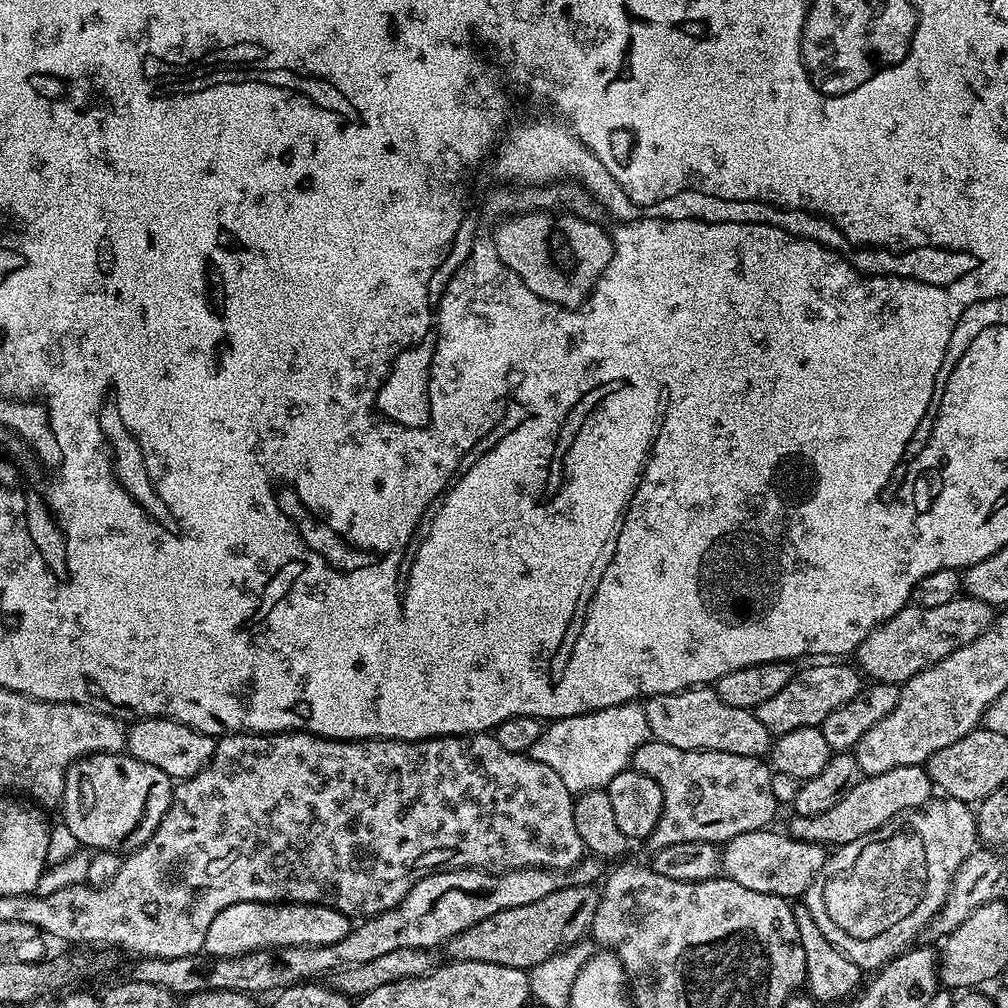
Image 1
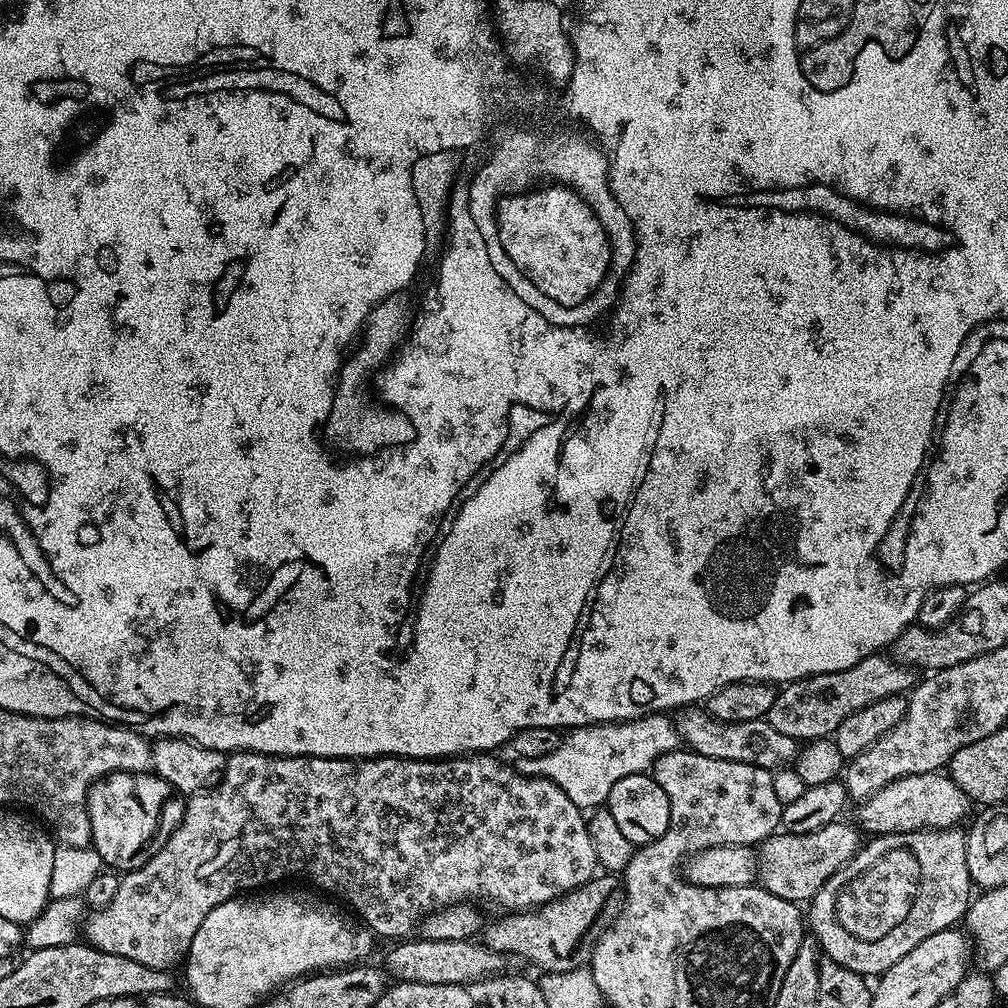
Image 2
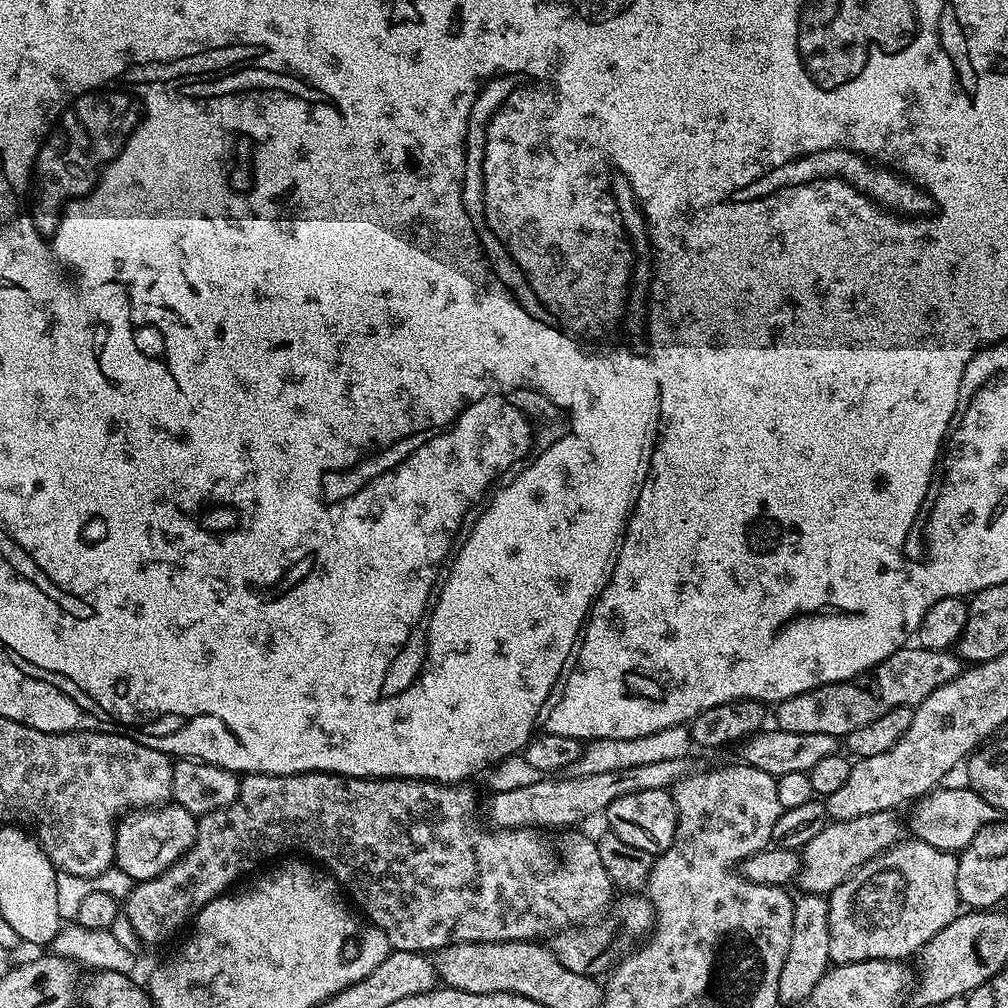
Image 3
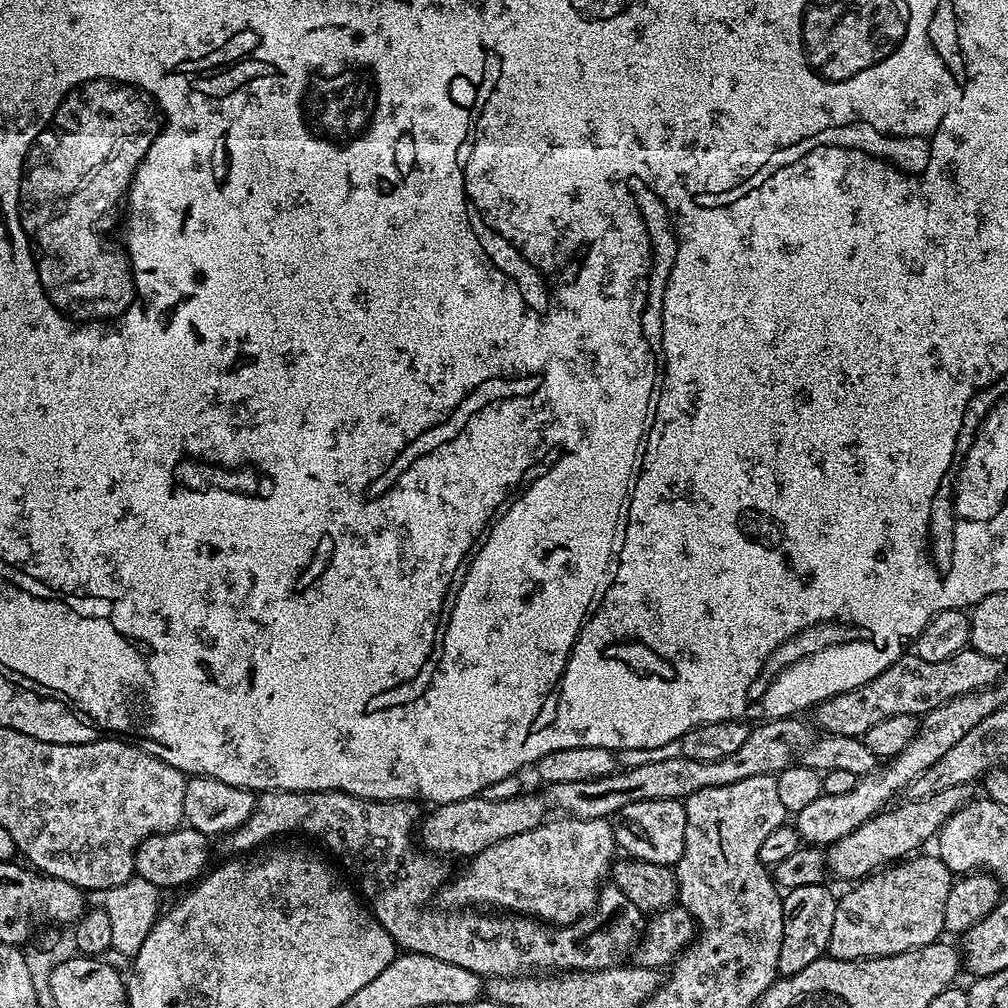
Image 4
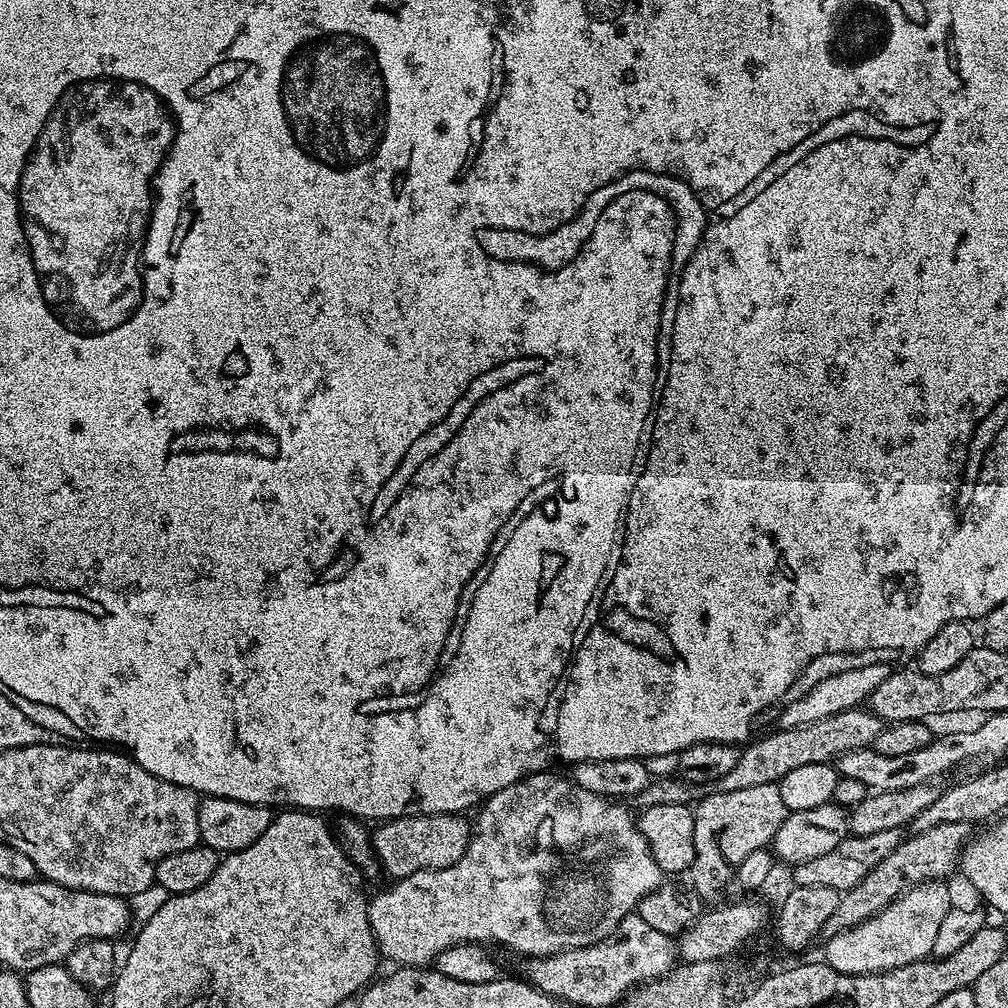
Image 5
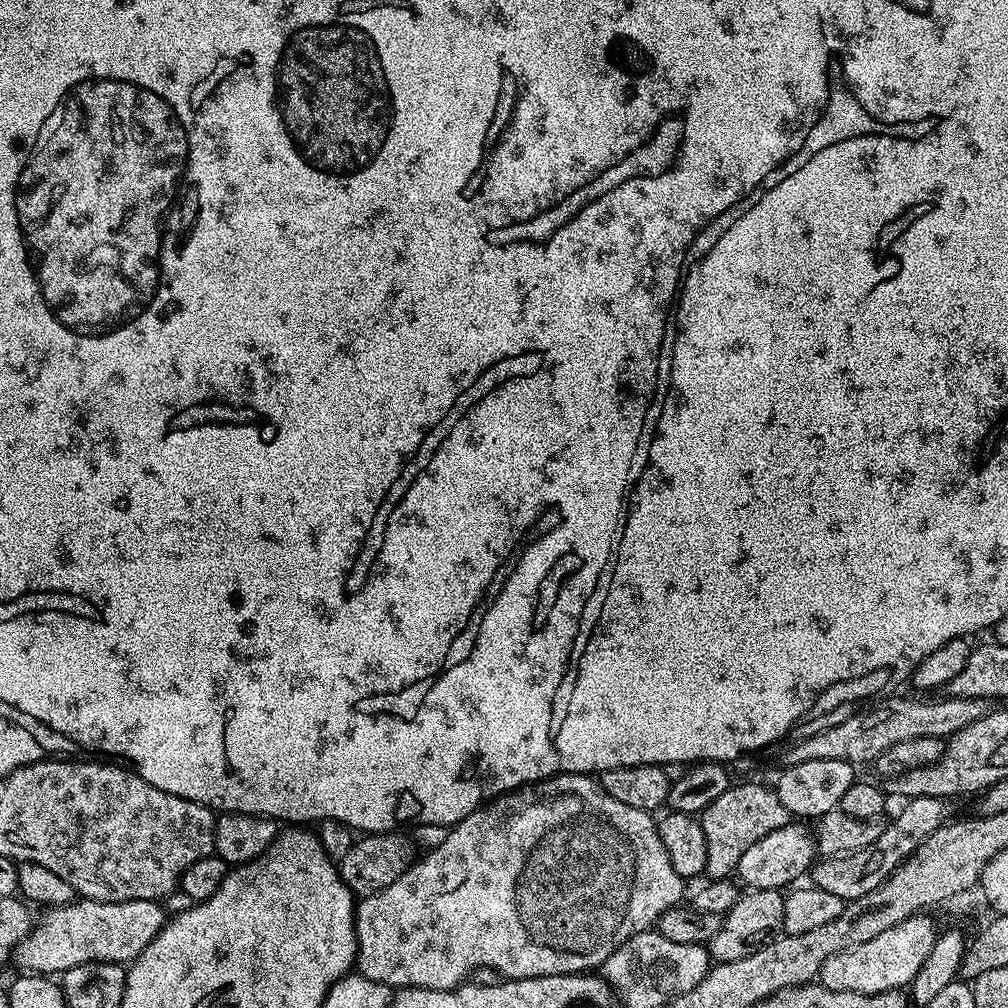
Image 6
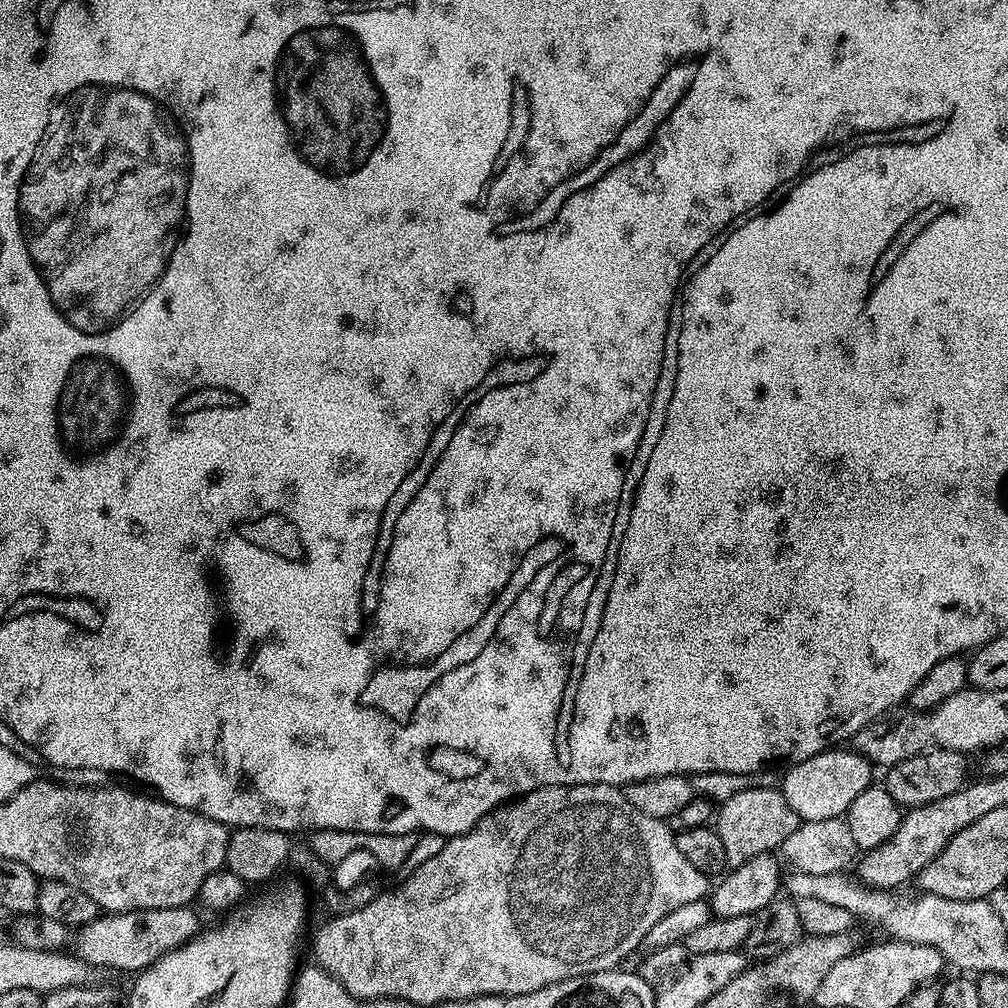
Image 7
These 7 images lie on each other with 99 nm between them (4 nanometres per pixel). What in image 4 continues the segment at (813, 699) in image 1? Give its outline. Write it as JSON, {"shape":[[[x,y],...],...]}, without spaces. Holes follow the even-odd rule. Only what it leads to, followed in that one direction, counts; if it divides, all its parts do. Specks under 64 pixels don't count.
{"shape":[[[970,646],[954,654],[954,658],[946,658],[946,662],[922,662],[922,658],[915,654],[905,654],[882,670],[878,678],[866,682],[860,688],[834,694],[834,698],[823,700],[811,709],[810,720],[821,733],[863,738],[870,726],[886,718],[894,718],[894,714],[910,714],[920,718],[925,712],[932,712],[954,698],[992,687],[1000,681],[1000,664],[997,657],[982,654]]]}

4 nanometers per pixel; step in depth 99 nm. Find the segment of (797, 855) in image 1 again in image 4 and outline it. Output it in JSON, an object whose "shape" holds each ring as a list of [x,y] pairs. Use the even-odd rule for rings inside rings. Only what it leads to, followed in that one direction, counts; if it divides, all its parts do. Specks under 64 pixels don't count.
{"shape":[[[975,783],[962,786],[950,786],[947,790],[938,790],[938,794],[930,794],[918,800],[907,799],[904,804],[897,803],[887,810],[881,810],[862,822],[844,838],[838,838],[826,848],[826,868],[840,880],[859,882],[873,872],[881,871],[913,854],[919,853],[920,848],[928,839],[939,833],[941,826],[948,821],[962,806],[977,799],[978,788]]]}

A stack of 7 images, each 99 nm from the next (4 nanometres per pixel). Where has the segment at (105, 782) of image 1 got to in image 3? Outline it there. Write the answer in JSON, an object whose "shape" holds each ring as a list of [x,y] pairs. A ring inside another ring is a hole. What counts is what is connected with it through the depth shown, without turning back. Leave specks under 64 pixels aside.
{"shape":[[[169,802],[163,806],[147,810],[132,810],[120,817],[116,825],[115,867],[121,868],[135,882],[158,878],[175,860],[180,859],[194,841],[196,841],[197,817],[190,814],[181,804]]]}

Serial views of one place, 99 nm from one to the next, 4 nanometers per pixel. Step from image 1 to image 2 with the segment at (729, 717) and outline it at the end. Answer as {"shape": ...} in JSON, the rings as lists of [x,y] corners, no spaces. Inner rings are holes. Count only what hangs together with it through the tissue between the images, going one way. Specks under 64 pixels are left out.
{"shape":[[[689,706],[675,713],[676,733],[691,751],[706,758],[722,758],[726,762],[746,762],[750,766],[775,770],[789,767],[795,761],[798,741],[786,734],[778,734],[765,718],[754,722],[726,722],[716,720],[703,707]]]}

